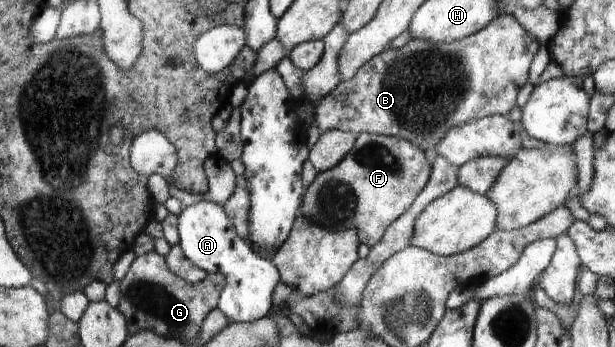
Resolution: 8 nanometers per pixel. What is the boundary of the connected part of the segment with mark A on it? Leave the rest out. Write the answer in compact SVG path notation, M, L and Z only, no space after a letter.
M198 201L184 207L178 214L178 246L186 258L206 273L221 273L228 280L225 293L220 297L217 309L230 323L261 321L273 311L273 294L281 283L281 272L269 259L256 254L254 249L237 234L224 206L211 201Z

